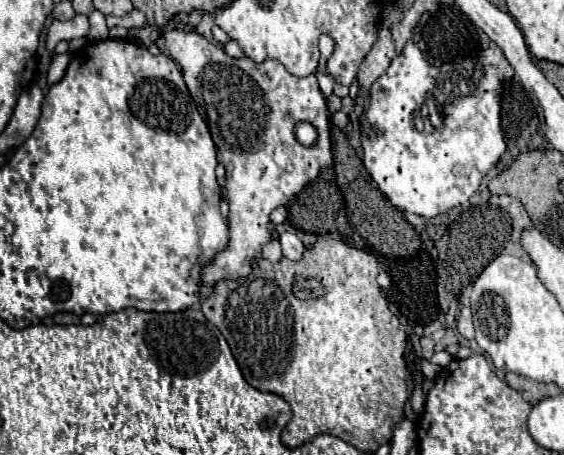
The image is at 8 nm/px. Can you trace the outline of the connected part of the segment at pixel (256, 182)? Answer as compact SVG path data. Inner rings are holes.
M165 30L163 32L165 50L167 54L183 68L183 78L189 88L191 98L199 108L203 108L209 132L217 146L217 158L225 166L227 172L227 202L229 202L229 246L225 252L215 256L213 264L203 268L203 288L201 298L207 298L213 284L221 278L239 278L251 272L249 258L259 256L259 248L271 240L267 230L269 214L277 206L289 204L289 200L303 190L307 182L313 182L321 170L321 166L329 166L331 160L331 140L329 140L329 110L325 98L317 86L315 76L297 78L289 74L277 60L253 62L251 58L231 58L223 52L221 46L209 42L205 36L197 32L185 30ZM297 122L311 122L317 128L317 142L315 146L307 148L295 140L295 124Z

